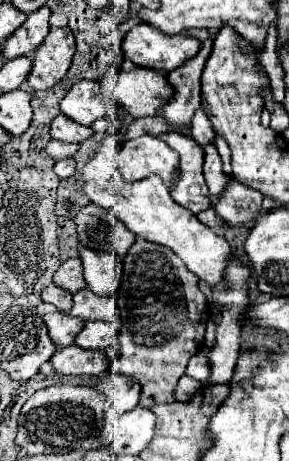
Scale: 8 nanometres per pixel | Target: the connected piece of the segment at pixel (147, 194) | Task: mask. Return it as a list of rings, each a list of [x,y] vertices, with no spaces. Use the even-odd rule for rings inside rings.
[[[108,136],[106,140],[100,142],[100,150],[96,156],[86,164],[82,170],[86,184],[84,192],[86,196],[118,216],[118,220],[132,230],[138,238],[144,238],[154,244],[162,244],[170,248],[176,256],[184,260],[190,272],[194,272],[200,280],[206,280],[210,286],[216,286],[222,282],[222,272],[226,264],[230,262],[230,244],[226,238],[214,234],[208,226],[204,226],[192,212],[176,204],[164,186],[164,182],[158,176],[144,178],[136,184],[128,184],[122,180],[120,170],[116,168],[116,152],[114,152],[114,136]]]

